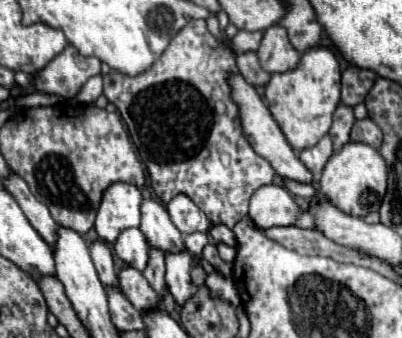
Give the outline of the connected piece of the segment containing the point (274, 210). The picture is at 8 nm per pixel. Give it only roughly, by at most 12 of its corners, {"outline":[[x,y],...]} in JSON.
{"outline":[[284,186],[250,196],[248,216],[260,228],[294,226],[300,208]]}

